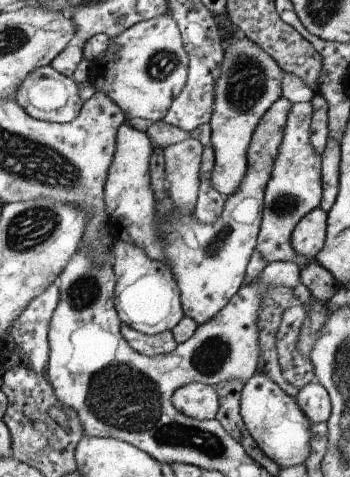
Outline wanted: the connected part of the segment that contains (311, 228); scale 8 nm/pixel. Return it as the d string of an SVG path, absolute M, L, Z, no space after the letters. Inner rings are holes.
M319 207L298 224L291 243L300 255L313 259L323 250L324 237L327 237L326 213Z

